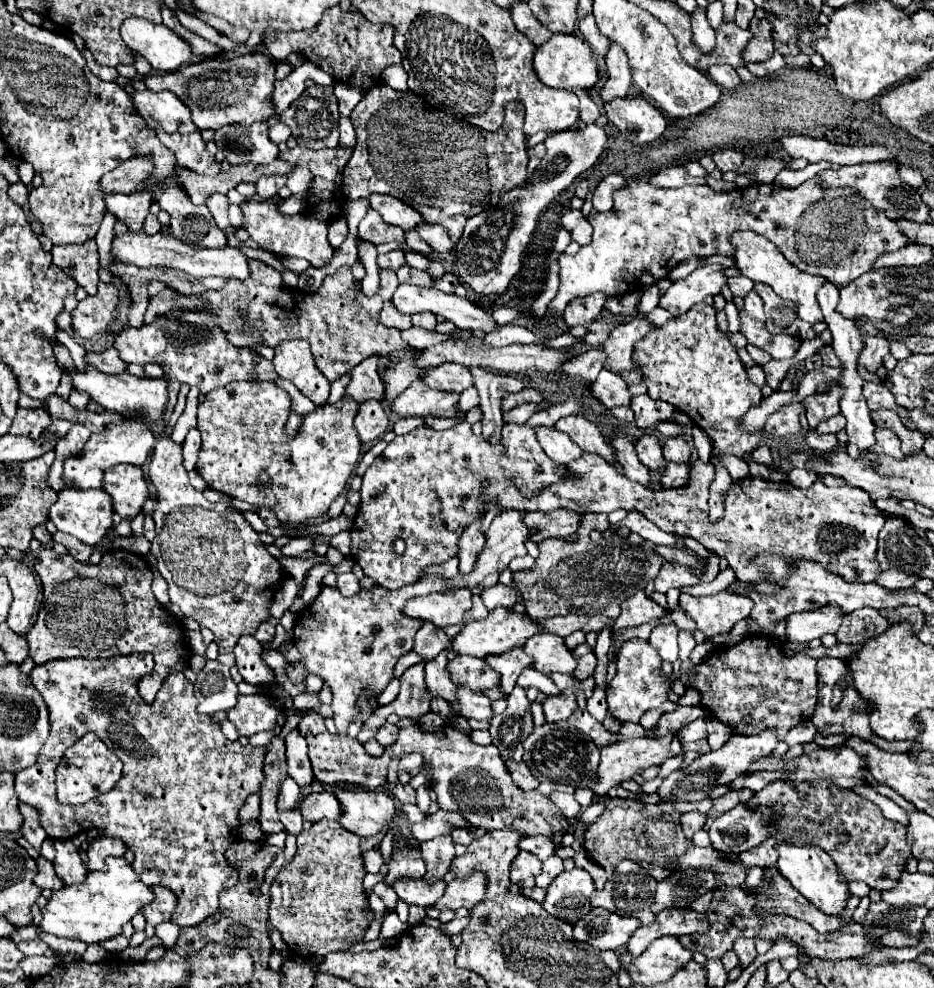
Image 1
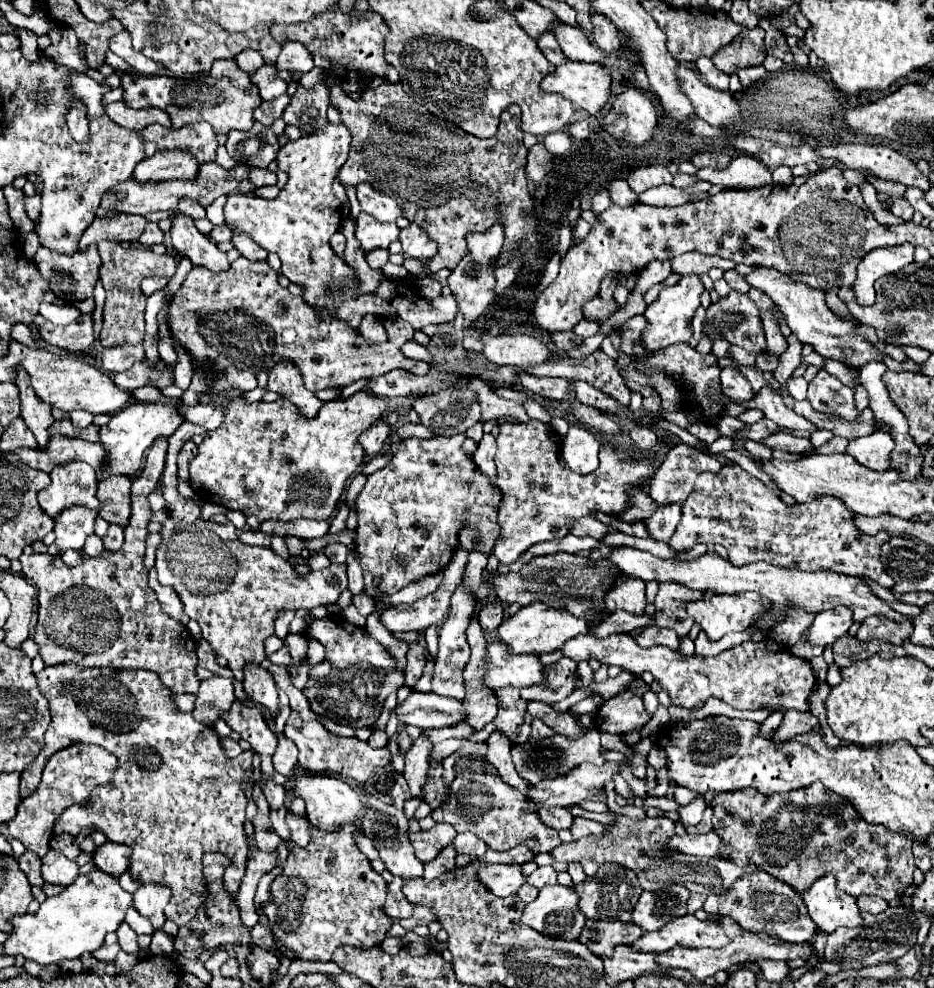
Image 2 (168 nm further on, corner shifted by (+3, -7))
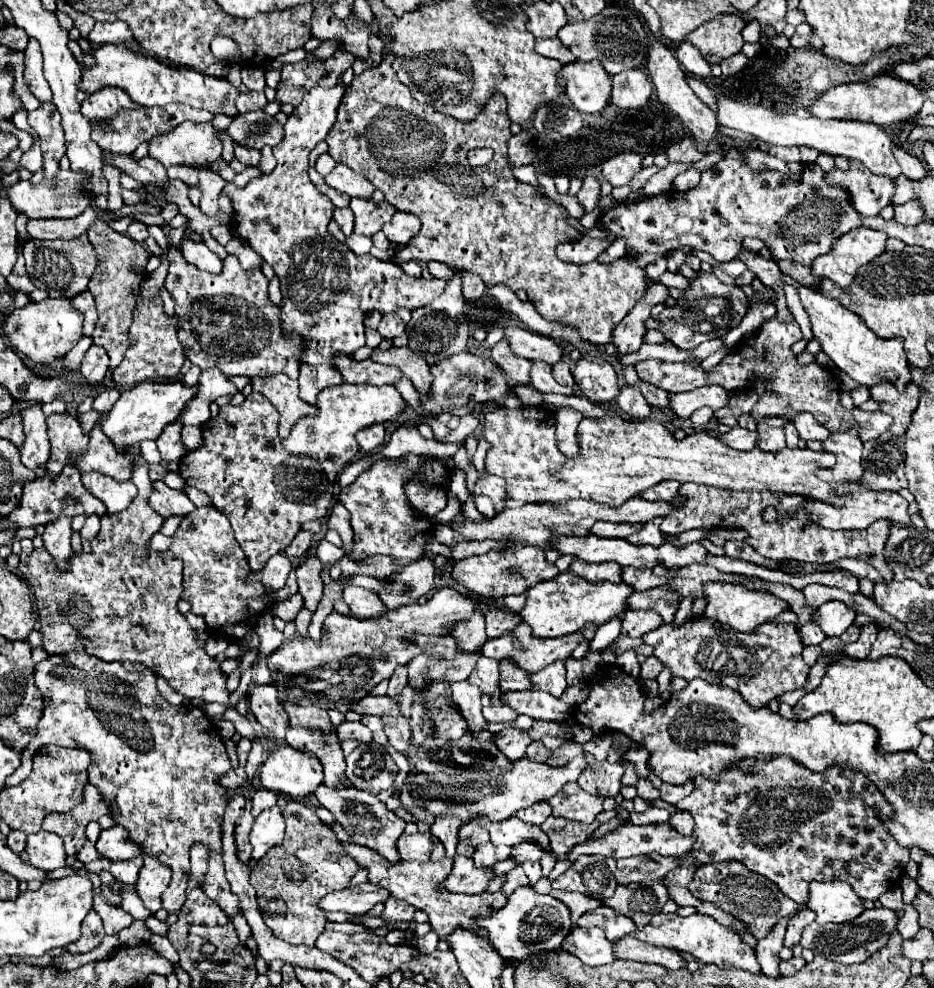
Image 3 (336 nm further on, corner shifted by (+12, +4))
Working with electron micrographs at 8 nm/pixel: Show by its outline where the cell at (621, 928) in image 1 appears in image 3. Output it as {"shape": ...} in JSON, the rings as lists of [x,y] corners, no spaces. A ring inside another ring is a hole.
{"shape":[[[601,906],[593,912],[587,912],[581,916],[579,924],[593,924],[593,926],[599,926],[607,938],[613,942],[613,940],[619,940],[627,934],[633,934],[633,930],[637,928],[635,922],[627,916],[621,916],[621,914],[615,914],[615,910],[607,908],[607,906]]]}

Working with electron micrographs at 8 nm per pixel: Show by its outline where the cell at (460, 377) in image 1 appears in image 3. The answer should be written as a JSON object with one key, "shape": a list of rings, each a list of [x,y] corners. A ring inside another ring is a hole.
{"shape":[[[337,354],[335,368],[341,372],[341,378],[347,384],[369,382],[375,386],[383,386],[383,384],[395,384],[401,376],[401,372],[395,366],[379,364],[379,362],[373,362],[371,358],[357,362],[349,354]]]}

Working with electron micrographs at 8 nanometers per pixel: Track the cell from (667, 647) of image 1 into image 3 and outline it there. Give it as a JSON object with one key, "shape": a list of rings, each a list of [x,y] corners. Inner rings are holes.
{"shape":[[[627,610],[621,618],[621,634],[639,638],[663,624],[661,616],[653,610]]]}

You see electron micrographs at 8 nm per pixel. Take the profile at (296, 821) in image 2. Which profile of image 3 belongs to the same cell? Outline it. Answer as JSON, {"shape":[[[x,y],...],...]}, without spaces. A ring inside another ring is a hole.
{"shape":[[[273,806],[273,808],[263,810],[257,816],[257,820],[253,824],[253,830],[249,834],[251,846],[253,846],[251,858],[253,860],[263,858],[269,848],[273,848],[279,842],[283,842],[283,834],[285,834],[285,822],[283,822],[281,808]]]}

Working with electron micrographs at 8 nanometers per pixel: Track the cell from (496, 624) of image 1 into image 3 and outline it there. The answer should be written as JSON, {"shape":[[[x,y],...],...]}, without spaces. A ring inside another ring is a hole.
{"shape":[[[563,572],[547,582],[535,584],[527,592],[527,606],[521,610],[523,622],[533,628],[533,634],[539,638],[557,638],[583,630],[583,626],[593,624],[601,626],[611,618],[621,616],[627,606],[627,598],[633,594],[633,588],[625,582],[615,586],[613,582],[583,582],[583,578]]]}

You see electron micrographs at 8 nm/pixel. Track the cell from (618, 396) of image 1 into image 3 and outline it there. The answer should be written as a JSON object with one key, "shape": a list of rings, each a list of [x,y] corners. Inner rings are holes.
{"shape":[[[557,362],[553,364],[553,376],[557,378],[559,384],[567,384],[567,386],[575,386],[575,380],[571,376],[571,368],[567,362]]]}

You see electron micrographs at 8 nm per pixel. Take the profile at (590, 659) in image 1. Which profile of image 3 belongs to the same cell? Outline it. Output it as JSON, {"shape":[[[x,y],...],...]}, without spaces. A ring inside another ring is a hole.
{"shape":[[[507,660],[499,664],[499,688],[505,692],[511,690],[527,690],[529,684],[529,672],[515,666],[515,662]]]}

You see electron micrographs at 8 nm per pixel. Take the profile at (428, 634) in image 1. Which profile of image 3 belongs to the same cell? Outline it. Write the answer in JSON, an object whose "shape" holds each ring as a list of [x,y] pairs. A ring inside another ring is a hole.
{"shape":[[[397,666],[393,676],[389,678],[387,694],[391,694],[391,698],[395,698],[405,686],[407,686],[407,666]]]}

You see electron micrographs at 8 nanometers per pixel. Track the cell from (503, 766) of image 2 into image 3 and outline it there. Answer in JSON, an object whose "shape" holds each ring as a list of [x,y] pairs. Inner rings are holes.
{"shape":[[[453,682],[451,684],[451,698],[457,702],[461,714],[471,724],[471,732],[481,732],[487,720],[481,714],[481,690],[471,686],[469,682]]]}

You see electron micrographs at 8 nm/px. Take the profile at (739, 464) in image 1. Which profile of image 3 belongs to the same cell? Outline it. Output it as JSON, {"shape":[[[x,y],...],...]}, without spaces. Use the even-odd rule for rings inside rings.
{"shape":[[[667,480],[667,482],[659,482],[659,486],[651,486],[641,496],[649,500],[671,500],[677,494],[679,494],[679,484],[675,480]]]}

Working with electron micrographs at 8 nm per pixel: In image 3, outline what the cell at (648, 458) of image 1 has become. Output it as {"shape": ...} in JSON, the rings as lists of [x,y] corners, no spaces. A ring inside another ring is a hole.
{"shape":[[[627,384],[621,388],[621,394],[617,398],[617,406],[631,420],[643,420],[651,414],[651,406],[643,398],[643,394],[637,388],[627,386]]]}

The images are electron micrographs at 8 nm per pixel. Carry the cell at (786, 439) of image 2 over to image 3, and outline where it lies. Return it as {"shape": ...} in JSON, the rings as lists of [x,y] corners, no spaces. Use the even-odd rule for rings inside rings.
{"shape":[[[737,426],[737,428],[733,428],[727,434],[717,434],[717,438],[723,444],[727,444],[727,446],[731,446],[735,450],[751,450],[751,448],[755,448],[757,432],[751,432],[751,430],[745,430],[745,428]]]}

